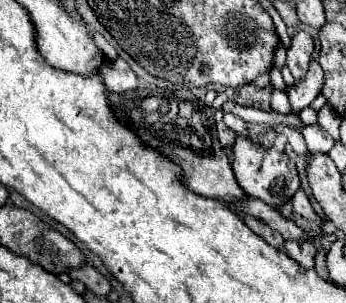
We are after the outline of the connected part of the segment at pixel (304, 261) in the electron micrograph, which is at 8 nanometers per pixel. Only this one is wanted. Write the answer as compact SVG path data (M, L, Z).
M285 241L285 251L305 269L313 269L313 257L315 257L315 249L309 243L297 243L297 241Z

